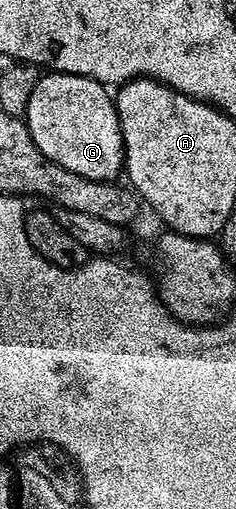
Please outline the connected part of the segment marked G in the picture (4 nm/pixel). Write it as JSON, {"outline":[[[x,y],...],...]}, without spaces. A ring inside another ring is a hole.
{"outline":[[[50,71],[39,76],[36,91],[32,91],[32,99],[28,99],[24,114],[26,126],[30,128],[36,147],[40,147],[40,151],[49,161],[64,167],[69,173],[84,175],[93,181],[114,181],[117,173],[123,172],[126,159],[122,146],[122,128],[118,122],[118,106],[115,98],[106,93],[109,93],[107,86],[90,77]]]}

